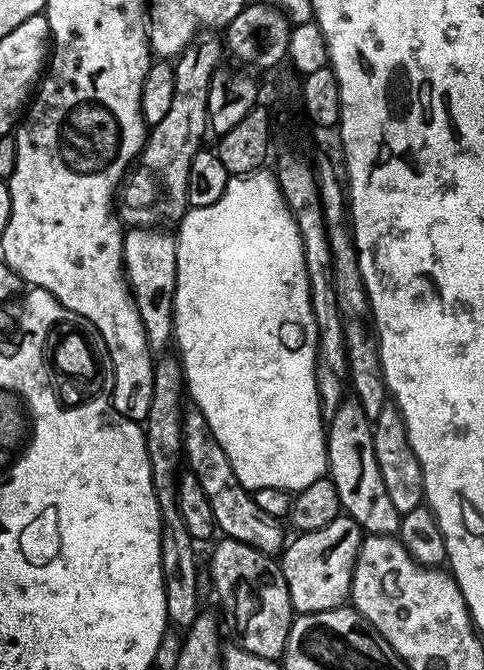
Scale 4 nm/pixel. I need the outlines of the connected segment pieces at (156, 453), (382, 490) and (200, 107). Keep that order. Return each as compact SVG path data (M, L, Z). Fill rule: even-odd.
M175 355L164 356L155 361L154 364L154 398L150 398L150 414L146 421L146 452L150 456L150 466L152 467L152 481L154 482L154 490L158 498L158 506L160 507L160 517L164 519L164 529L160 535L162 542L162 578L164 579L164 589L166 590L166 614L168 615L168 623L173 629L187 630L196 617L202 611L200 598L196 594L196 586L200 582L200 574L202 568L196 565L196 548L192 536L186 530L186 526L182 522L182 516L178 510L178 502L176 501L176 486L178 483L178 471L176 467L182 464L182 445L180 443L180 418L182 415L182 407L180 408L180 392L185 391L184 372L180 368L179 359Z
M355 398L341 399L326 420L326 445L328 447L327 475L338 490L343 515L348 516L369 536L396 536L400 530L402 513L390 502L386 484L374 458L373 421Z
M205 30L199 32L192 39L192 43L175 57L173 80L174 92L170 103L170 110L162 122L151 125L144 141L144 148L136 157L131 168L128 169L118 189L118 215L125 225L134 228L155 228L157 226L172 226L184 217L188 211L188 199L186 198L186 186L190 178L190 162L196 152L201 151L204 135L209 135L207 114L207 94L210 92L212 77L218 71L216 63L222 56L222 40L215 31Z

